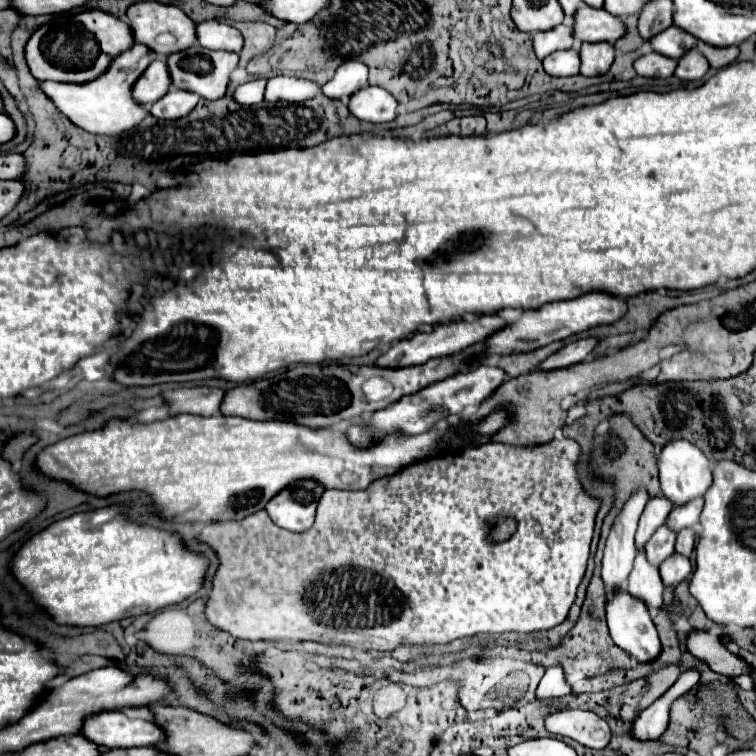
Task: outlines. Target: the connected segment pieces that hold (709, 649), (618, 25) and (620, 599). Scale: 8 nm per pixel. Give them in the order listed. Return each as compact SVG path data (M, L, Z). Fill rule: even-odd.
M691 630L687 636L687 650L705 662L713 672L719 674L735 674L741 676L747 672L747 662L739 658L737 654L731 654L725 650L721 640L705 630Z
M583 6L575 16L575 40L579 42L615 42L627 34L627 26L621 18L609 14L603 8Z
M617 588L615 592L611 592L607 596L605 612L607 612L607 626L611 632L611 638L619 648L623 648L627 654L633 654L639 662L649 662L659 656L661 642L659 642L655 624L651 622L649 608L645 606L643 600L629 596L629 592L625 592L625 588Z

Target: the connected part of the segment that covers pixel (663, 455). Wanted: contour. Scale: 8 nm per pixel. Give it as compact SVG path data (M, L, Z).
M671 440L669 444L665 444L665 448L661 448L657 456L657 468L663 494L671 498L675 504L685 504L697 496L705 496L713 480L709 458L689 440Z

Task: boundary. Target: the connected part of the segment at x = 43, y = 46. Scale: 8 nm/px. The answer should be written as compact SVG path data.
M83 10L39 26L25 44L25 60L37 80L85 84L103 74L113 56L121 54L131 44L133 32L125 22L103 10Z

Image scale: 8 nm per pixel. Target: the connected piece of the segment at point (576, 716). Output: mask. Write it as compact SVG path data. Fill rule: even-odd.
M559 710L545 718L545 730L555 736L567 736L575 742L603 750L611 740L611 730L603 718L587 710Z

